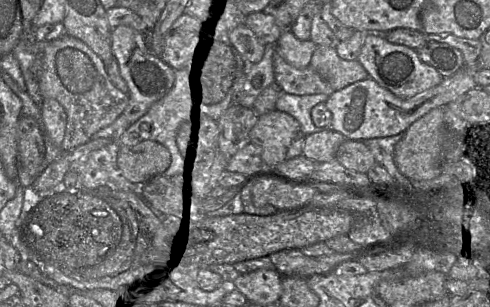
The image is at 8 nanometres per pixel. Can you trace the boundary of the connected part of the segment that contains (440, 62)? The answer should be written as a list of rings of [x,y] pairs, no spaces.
[[[427,42],[416,50],[418,57],[435,68],[443,78],[449,78],[465,66],[461,51],[445,43]]]

